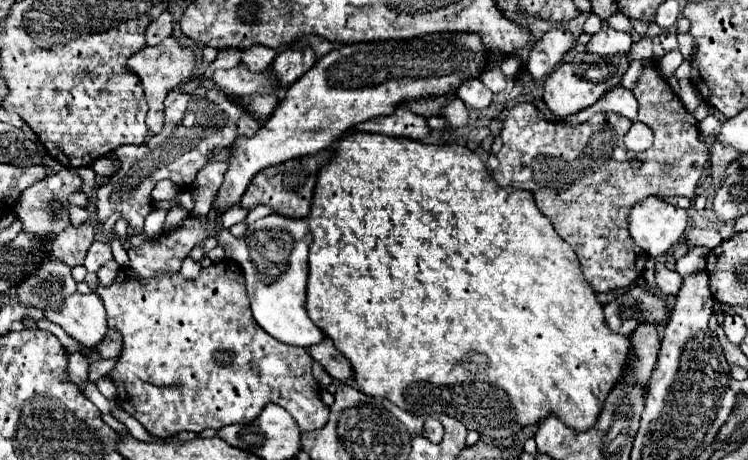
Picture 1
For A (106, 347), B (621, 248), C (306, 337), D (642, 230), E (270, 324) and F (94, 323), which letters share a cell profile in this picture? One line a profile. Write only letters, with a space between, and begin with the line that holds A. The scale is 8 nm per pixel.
A
B
C E
D
F

